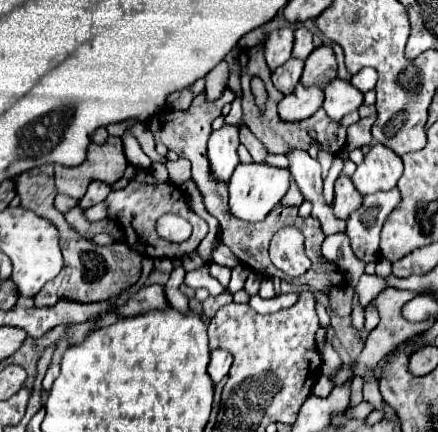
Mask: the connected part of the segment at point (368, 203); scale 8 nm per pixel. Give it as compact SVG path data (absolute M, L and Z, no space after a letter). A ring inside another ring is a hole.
M394 187L390 191L380 191L364 197L364 203L358 211L348 217L346 233L352 241L352 249L358 259L364 263L378 259L378 243L380 231L386 223L388 215L400 203L400 191Z

